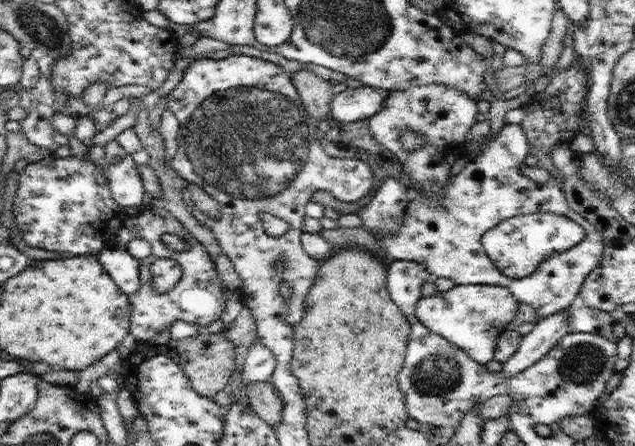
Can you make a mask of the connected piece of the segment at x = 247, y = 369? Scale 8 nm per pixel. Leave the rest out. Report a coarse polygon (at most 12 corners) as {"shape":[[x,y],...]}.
{"shape":[[257,339],[249,346],[241,372],[249,384],[270,381],[273,352]]}

